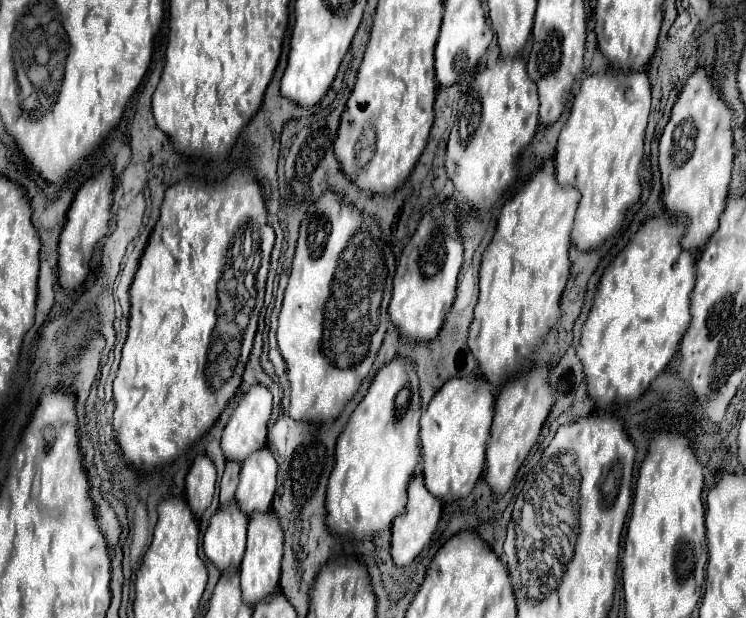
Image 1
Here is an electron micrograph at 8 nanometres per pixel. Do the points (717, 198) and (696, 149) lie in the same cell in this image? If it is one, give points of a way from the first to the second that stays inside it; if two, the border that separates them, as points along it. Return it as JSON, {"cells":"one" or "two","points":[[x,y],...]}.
{"cells":"one","points":[[713,171]]}

